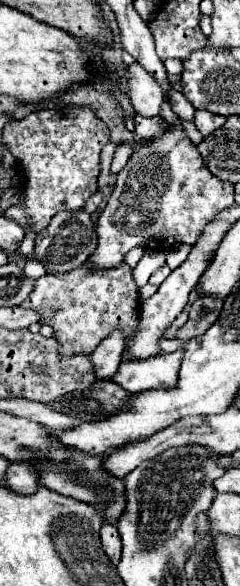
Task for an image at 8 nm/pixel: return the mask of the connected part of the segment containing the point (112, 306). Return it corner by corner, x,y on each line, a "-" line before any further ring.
125,263
109,271
91,271
83,265
75,271
43,275
37,279
35,293
23,301
23,307
31,307
41,313
43,325
53,327
61,357
91,355
113,329
123,331
127,347
139,325
139,305
139,289
133,281
131,269

